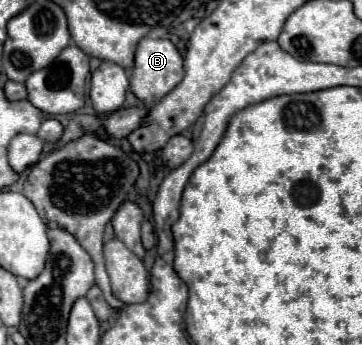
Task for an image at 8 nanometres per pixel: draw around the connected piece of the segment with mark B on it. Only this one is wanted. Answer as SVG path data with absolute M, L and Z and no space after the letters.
M141 39L135 51L135 63L131 69L129 89L131 93L143 103L151 105L153 101L163 99L179 81L183 79L183 57L179 55L177 47L169 39Z

